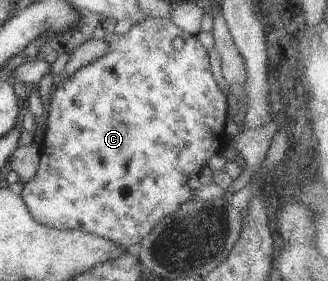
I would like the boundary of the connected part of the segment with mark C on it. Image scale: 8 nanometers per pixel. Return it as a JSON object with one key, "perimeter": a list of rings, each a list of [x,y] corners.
{"perimeter":[[[148,17],[140,23],[136,23],[126,33],[113,34],[114,37],[107,41],[109,51],[104,57],[78,69],[68,81],[64,81],[58,87],[56,93],[52,94],[50,109],[48,109],[50,111],[48,125],[45,127],[45,137],[41,143],[40,165],[36,175],[24,184],[21,197],[30,209],[32,217],[36,217],[36,221],[40,221],[48,227],[80,229],[85,233],[94,233],[98,237],[104,237],[104,239],[128,248],[141,242],[160,219],[168,217],[181,206],[194,202],[196,197],[193,196],[188,186],[189,177],[200,175],[202,169],[207,165],[207,160],[213,155],[223,152],[223,147],[227,144],[225,125],[229,105],[226,94],[218,86],[211,71],[208,49],[202,45],[198,37],[184,32],[169,19]]]}

